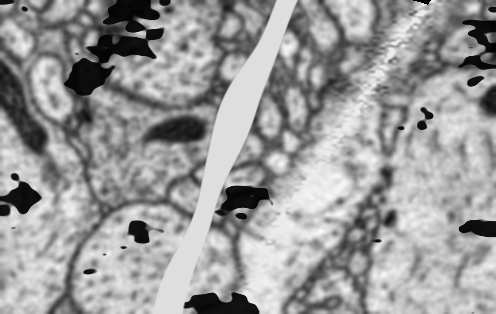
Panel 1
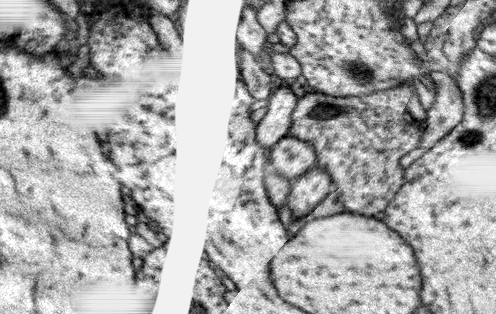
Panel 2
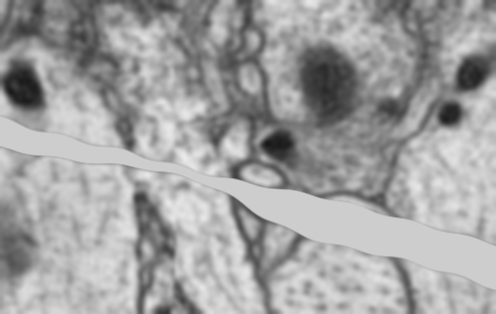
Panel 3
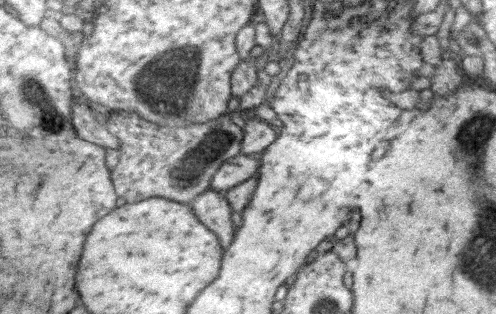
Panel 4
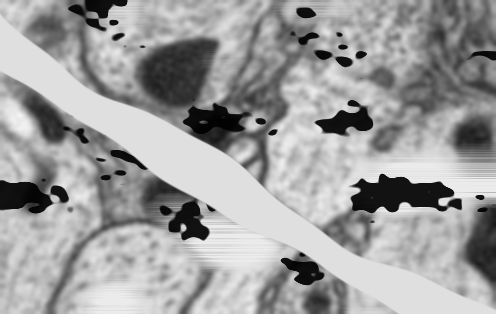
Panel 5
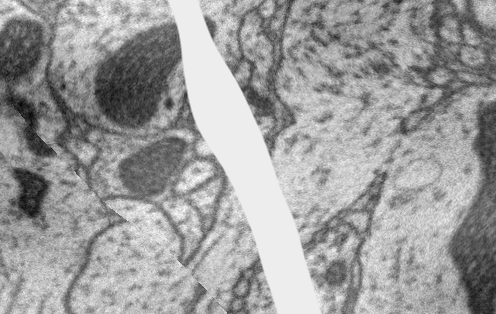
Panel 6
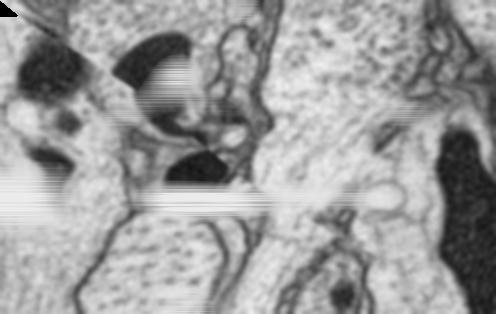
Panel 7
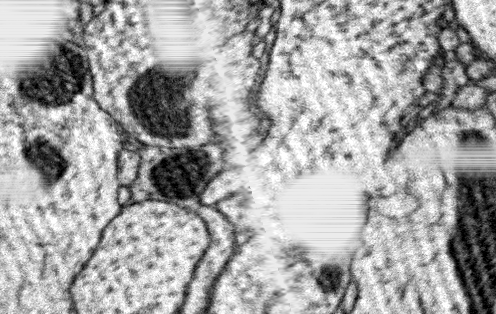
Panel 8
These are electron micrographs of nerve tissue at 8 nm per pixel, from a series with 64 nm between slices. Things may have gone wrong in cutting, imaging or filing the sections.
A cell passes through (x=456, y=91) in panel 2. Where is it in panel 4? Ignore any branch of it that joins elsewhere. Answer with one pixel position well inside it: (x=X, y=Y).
(x=84, y=123)

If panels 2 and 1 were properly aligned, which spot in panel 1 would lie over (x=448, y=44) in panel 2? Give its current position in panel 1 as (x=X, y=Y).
(x=24, y=28)

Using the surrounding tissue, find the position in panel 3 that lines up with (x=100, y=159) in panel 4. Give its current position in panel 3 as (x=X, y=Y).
(x=398, y=157)

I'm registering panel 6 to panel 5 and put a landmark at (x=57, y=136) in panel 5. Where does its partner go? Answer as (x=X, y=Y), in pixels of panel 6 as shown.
(x=45, y=154)

